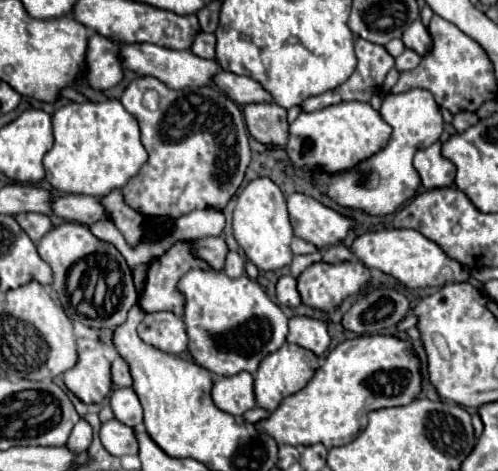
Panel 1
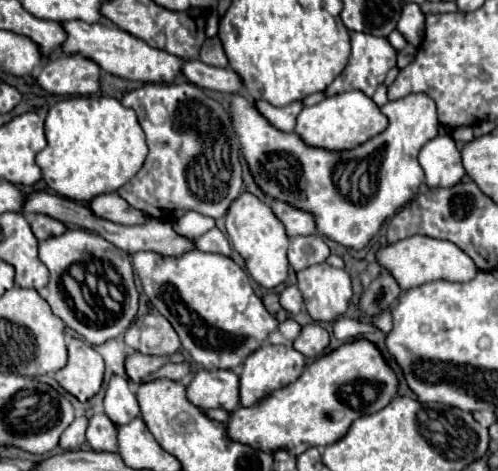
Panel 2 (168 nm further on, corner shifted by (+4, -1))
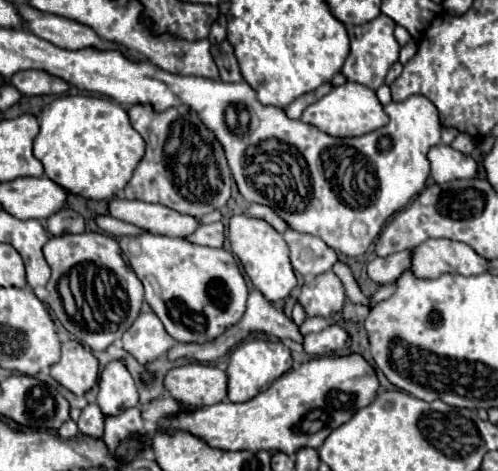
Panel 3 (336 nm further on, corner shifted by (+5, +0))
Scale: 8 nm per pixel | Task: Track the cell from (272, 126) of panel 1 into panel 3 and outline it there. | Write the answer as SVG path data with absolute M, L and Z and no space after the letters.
M326 83L326 85L322 85L322 87L318 87L316 91L310 91L310 93L306 93L306 95L302 95L302 97L298 97L298 99L294 99L286 109L284 109L284 113L290 117L290 119L300 119L300 115L302 115L302 111L308 107L308 105L312 105L314 101L318 101L318 99L322 99L330 89L334 89L330 83Z

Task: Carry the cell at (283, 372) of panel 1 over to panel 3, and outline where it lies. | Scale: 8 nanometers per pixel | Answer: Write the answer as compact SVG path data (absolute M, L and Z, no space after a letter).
M260 339L244 341L230 355L230 363L226 371L228 373L228 399L234 403L250 401L260 391L270 387L278 377L288 373L290 369L292 369L292 355L290 355L290 349L282 341L260 341Z

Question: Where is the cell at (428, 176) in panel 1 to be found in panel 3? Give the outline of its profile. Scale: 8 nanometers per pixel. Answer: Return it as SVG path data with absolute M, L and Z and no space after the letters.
M436 145L428 151L432 179L436 183L448 183L456 179L472 179L478 171L478 163L452 145Z

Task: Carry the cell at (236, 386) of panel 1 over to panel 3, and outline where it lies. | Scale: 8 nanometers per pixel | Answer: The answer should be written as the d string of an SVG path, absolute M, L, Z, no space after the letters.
M188 363L184 367L170 369L164 385L180 405L190 409L222 403L228 395L226 373L204 363Z

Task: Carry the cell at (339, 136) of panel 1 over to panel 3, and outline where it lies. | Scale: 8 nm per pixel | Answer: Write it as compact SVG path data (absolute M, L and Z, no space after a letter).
M344 83L306 107L302 113L302 121L318 127L332 137L360 137L384 127L388 123L388 115L384 113L376 93L370 87L362 87L360 83Z

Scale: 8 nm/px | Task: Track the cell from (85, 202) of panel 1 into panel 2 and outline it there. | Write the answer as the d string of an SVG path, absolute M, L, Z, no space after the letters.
M103 194L91 200L91 210L95 216L117 222L117 224L145 224L151 220L147 212L131 208L119 194Z

